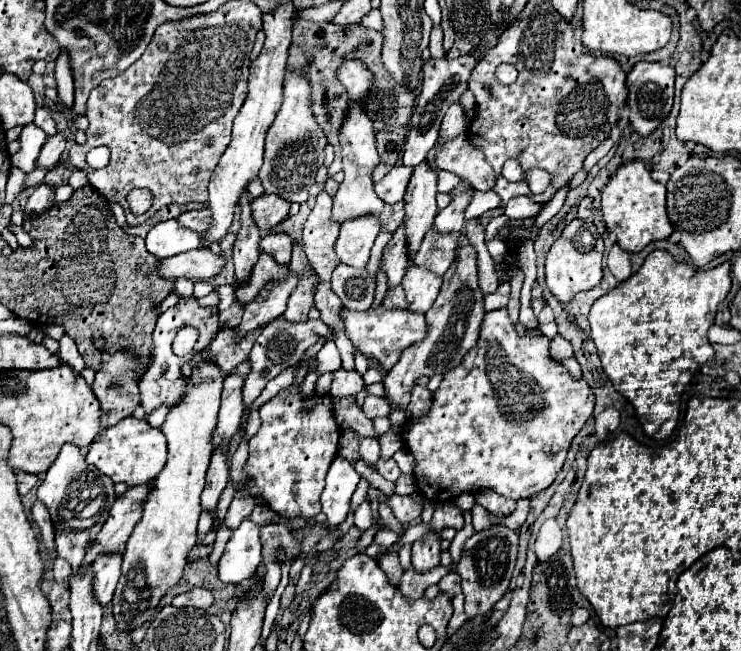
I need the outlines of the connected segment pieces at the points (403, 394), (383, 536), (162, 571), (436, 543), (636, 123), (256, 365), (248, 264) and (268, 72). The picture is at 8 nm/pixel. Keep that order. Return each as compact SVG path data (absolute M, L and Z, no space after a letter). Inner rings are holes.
M461 237L459 249L457 249L457 259L455 263L449 267L449 271L443 275L443 287L441 293L437 297L437 301L433 303L433 307L425 313L427 319L427 335L425 339L421 339L419 343L413 343L411 347L407 347L399 359L399 363L387 373L383 385L387 391L387 401L399 405L401 409L391 409L389 413L389 421L391 421L391 429L395 433L403 431L407 415L405 415L405 407L409 403L409 395L411 389L415 385L415 379L421 375L431 377L433 373L445 373L451 367L459 365L463 355L475 347L475 339L479 337L479 327L483 323L483 293L477 285L477 251L473 249L473 245L467 241L467 237Z
M380 529L374 538L373 543L368 546L364 553L370 557L375 558L379 551L393 545L404 534L405 529L401 529L399 532Z
M201 359L191 371L185 397L181 403L171 407L165 423L161 425L169 443L169 459L165 469L153 479L151 491L143 503L143 517L127 541L127 549L123 553L123 573L111 601L117 625L125 633L153 619L161 597L181 579L187 565L187 553L197 541L197 519L201 513L199 495L205 487L205 473L213 455L211 435L219 413L223 377L225 375L215 361ZM131 589L137 591L137 597L133 599L125 595L125 591Z
M431 531L413 543L413 567L421 573L435 565L439 565L441 553L441 537Z
M641 61L627 75L627 91L629 91L627 105L631 109L629 123L641 137L651 135L653 129L669 115L673 107L673 83L675 83L675 69L667 63Z
M277 317L275 321L271 321L263 331L261 335L257 337L255 345L253 345L253 351L251 351L251 373L247 375L247 381L245 381L245 389L243 389L243 401L245 405L251 405L259 395L261 391L265 389L265 385L275 379L281 371L285 371L287 367L293 367L301 361L303 353L313 345L317 343L321 337L327 337L331 339L331 331L329 327L317 319L317 321L303 321L303 323L287 323L287 319L283 317Z
M245 193L241 199L241 231L233 247L235 283L247 283L247 275L251 275L251 267L255 267L255 259L259 259L259 239L261 233L251 219L249 193Z
M285 3L285 5L279 5L275 11L269 11L263 15L263 31L267 35L265 47L251 65L247 99L233 123L231 143L227 151L223 153L217 169L213 171L211 183L209 183L209 209L213 211L213 225L205 233L207 241L219 241L227 233L233 221L233 213L235 213L233 209L235 205L239 205L239 195L243 195L243 187L247 187L257 177L263 165L265 135L283 103L283 73L285 73L285 63L287 63L287 51L291 45L293 13L295 13L293 3Z

